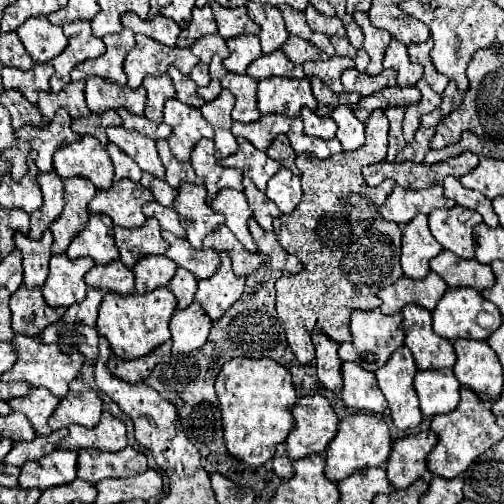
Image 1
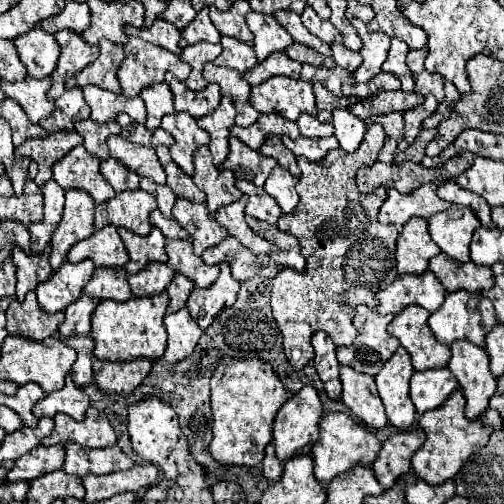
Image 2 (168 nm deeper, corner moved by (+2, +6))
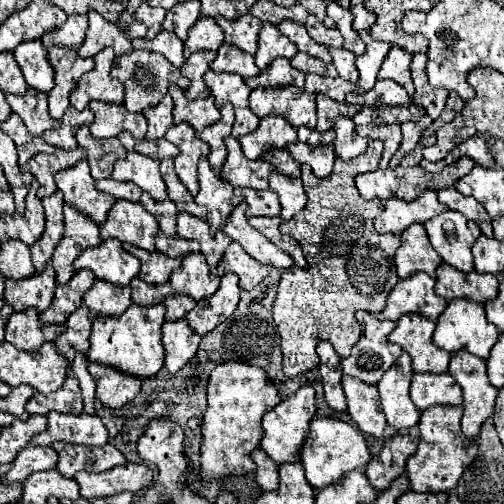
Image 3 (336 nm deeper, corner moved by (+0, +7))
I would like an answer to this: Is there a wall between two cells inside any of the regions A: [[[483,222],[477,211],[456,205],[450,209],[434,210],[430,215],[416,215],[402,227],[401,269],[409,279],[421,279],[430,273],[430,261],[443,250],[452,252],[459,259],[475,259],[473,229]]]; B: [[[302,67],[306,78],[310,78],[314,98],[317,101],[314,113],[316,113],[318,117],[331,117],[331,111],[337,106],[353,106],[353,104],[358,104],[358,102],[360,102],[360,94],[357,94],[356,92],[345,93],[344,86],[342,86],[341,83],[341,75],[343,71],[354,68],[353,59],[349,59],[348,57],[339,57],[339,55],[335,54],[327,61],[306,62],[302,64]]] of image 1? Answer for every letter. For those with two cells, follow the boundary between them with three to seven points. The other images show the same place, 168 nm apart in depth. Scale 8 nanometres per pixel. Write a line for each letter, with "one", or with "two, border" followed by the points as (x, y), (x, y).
A: two, border (427, 215), (428, 228), (433, 238), (443, 249)
B: two, border (310, 78), (317, 77), (331, 90), (337, 93), (344, 92)

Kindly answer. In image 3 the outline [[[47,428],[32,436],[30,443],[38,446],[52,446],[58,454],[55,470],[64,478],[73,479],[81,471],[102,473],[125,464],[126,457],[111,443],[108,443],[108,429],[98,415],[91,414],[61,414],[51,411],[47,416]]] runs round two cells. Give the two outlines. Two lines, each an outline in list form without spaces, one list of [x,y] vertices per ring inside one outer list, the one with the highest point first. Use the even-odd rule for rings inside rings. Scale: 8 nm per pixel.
[[[51,411],[47,416],[47,428],[32,436],[30,443],[51,446],[56,442],[74,445],[102,447],[108,443],[108,429],[98,415],[61,414]]]
[[[56,442],[51,446],[58,454],[55,470],[68,479],[73,479],[81,471],[102,473],[127,462],[122,452],[111,443],[92,447]]]

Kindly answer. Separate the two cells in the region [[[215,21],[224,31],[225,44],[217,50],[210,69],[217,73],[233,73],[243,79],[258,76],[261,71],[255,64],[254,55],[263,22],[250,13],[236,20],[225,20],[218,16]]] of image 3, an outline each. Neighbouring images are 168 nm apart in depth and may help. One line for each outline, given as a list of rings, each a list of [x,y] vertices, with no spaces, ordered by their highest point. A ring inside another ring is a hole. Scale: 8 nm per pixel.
[[[250,13],[236,20],[225,20],[218,16],[215,21],[224,31],[225,43],[240,48],[240,51],[249,52],[251,56],[256,54],[262,21]]]
[[[228,43],[217,50],[217,56],[211,62],[210,69],[217,73],[233,73],[243,79],[253,78],[261,72],[255,64],[254,56]]]

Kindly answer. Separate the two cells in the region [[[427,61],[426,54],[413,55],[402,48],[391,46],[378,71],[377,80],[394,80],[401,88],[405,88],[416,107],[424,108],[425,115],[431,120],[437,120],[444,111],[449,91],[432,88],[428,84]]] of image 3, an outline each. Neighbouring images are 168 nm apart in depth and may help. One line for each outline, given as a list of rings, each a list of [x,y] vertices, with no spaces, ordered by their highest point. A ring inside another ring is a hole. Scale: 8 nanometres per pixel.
[[[391,46],[378,71],[377,80],[394,80],[412,97],[415,93],[410,72],[412,60],[413,54],[405,52],[402,48]]]
[[[426,54],[413,55],[410,72],[415,93],[413,93],[411,100],[416,107],[424,108],[425,115],[428,115],[431,120],[437,120],[441,112],[444,111],[449,91],[444,88],[432,88],[432,85],[428,84],[427,61]]]

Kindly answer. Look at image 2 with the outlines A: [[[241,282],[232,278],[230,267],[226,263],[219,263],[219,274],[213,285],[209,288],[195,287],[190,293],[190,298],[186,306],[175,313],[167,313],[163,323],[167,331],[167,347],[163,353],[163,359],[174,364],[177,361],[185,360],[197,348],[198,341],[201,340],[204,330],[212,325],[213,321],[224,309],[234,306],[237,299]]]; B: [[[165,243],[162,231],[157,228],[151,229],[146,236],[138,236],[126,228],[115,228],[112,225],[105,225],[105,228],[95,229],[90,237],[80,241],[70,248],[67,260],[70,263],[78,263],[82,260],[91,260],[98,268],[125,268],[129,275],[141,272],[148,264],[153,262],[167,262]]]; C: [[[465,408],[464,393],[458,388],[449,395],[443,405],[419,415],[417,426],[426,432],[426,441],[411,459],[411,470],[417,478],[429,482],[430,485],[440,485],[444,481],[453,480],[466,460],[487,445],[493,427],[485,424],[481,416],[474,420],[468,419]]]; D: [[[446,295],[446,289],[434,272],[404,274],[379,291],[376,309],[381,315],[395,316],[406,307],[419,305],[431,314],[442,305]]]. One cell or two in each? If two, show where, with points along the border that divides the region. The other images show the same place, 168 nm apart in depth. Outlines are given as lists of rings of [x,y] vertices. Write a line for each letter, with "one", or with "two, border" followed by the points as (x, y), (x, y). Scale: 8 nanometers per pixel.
A: two, border (186, 305), (191, 318), (203, 330)
B: two, border (117, 228), (117, 233), (127, 253), (128, 260), (125, 263), (125, 267)
C: one
D: one

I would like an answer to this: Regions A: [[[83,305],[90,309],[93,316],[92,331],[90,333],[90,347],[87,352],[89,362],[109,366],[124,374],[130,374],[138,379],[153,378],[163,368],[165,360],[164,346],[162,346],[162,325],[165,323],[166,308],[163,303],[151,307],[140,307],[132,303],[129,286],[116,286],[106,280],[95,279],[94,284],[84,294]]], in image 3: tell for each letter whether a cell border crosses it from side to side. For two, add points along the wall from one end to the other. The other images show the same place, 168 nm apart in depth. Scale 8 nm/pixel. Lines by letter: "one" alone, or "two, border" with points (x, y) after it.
A: two, border (132, 303), (120, 315), (97, 315), (93, 317)

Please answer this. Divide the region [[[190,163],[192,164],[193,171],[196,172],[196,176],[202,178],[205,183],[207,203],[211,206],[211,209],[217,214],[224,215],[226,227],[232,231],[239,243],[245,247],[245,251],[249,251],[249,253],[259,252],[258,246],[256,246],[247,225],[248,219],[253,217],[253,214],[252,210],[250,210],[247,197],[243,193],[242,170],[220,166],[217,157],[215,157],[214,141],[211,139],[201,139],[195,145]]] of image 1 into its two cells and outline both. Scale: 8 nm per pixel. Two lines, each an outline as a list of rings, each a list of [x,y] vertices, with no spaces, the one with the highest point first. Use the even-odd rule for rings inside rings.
[[[201,139],[192,151],[190,163],[196,176],[205,183],[209,205],[224,189],[243,191],[242,170],[225,168],[218,164],[213,140]]]
[[[224,189],[216,195],[210,206],[215,213],[224,215],[226,227],[245,247],[245,251],[249,251],[249,253],[259,252],[247,225],[248,219],[253,217],[253,214],[243,191]]]

